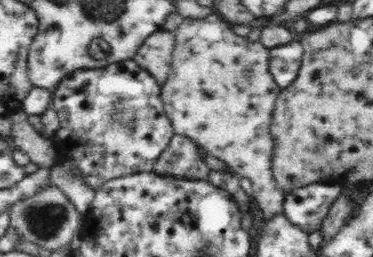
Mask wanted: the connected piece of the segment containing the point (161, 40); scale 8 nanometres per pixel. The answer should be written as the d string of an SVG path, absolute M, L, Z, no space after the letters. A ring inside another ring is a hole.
M159 30L145 39L133 60L148 70L161 85L169 76L176 38L172 31Z

